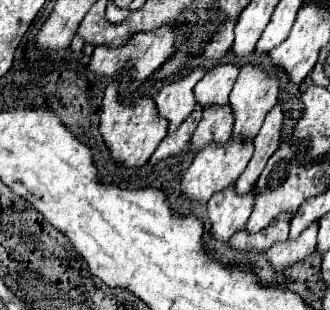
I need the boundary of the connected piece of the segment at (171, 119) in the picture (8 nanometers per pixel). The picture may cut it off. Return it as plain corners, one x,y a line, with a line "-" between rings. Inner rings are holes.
193,70
185,78
177,82
165,82
159,94
155,96
157,112
161,118
167,118
169,132
175,132
181,122
193,112
195,98
193,98
193,86
203,78
203,70

